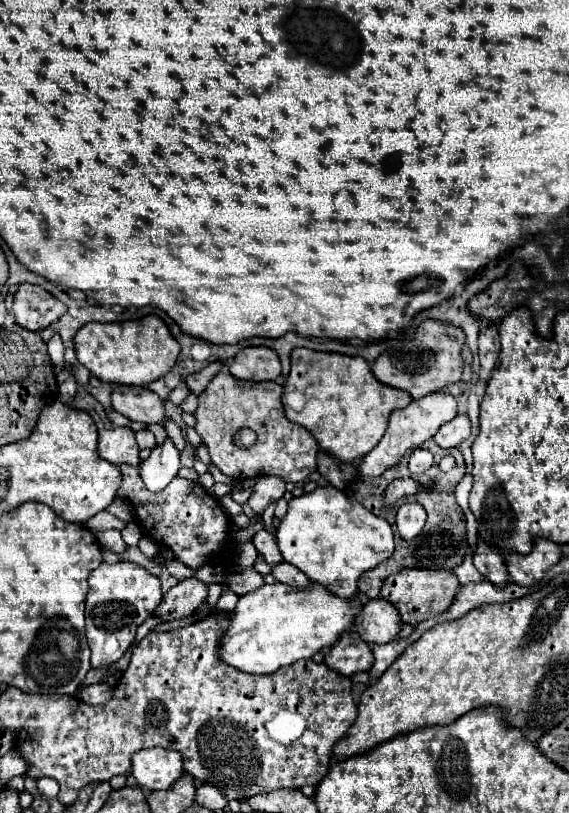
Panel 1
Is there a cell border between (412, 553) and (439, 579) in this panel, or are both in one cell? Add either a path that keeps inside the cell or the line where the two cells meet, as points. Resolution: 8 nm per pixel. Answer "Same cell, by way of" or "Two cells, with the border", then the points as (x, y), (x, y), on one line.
Two cells, with the border (380, 597), (380, 591), (385, 580), (393, 577), (393, 574), (398, 574), (400, 571), (406, 569), (454, 571)

